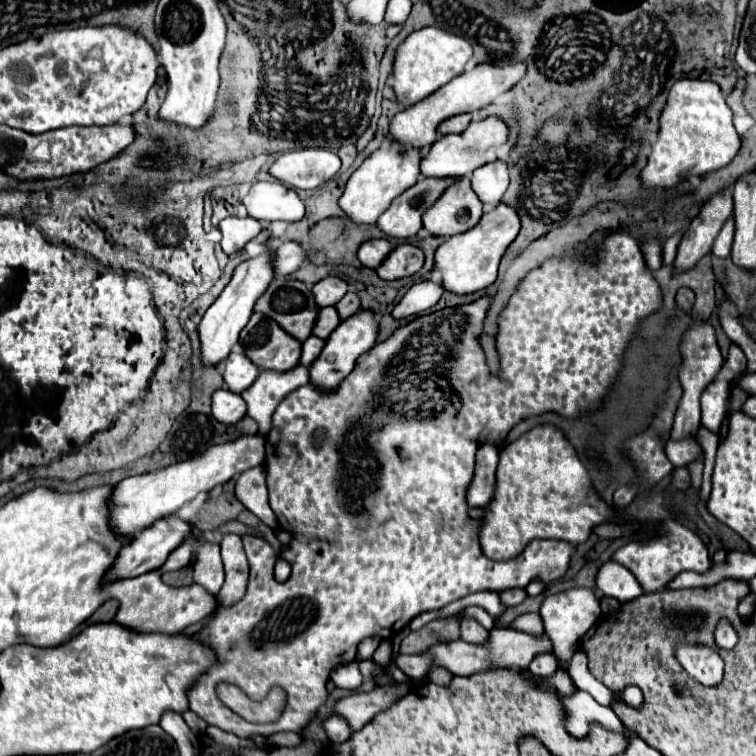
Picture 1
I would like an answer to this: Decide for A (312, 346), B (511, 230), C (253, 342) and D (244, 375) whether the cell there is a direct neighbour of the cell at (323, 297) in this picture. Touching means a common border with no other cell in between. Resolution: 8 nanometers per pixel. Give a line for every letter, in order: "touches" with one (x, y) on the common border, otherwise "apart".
A: apart
B: apart
C: apart
D: apart

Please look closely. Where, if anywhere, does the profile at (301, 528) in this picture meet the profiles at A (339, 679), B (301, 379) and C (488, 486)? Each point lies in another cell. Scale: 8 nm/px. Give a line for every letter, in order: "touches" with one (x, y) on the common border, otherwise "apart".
A: touches (340, 665)
B: touches (279, 404)
C: touches (472, 477)

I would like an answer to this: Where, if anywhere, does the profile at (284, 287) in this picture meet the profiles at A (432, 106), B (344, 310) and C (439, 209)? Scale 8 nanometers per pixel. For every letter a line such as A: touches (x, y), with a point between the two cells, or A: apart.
A: apart
B: apart
C: apart

